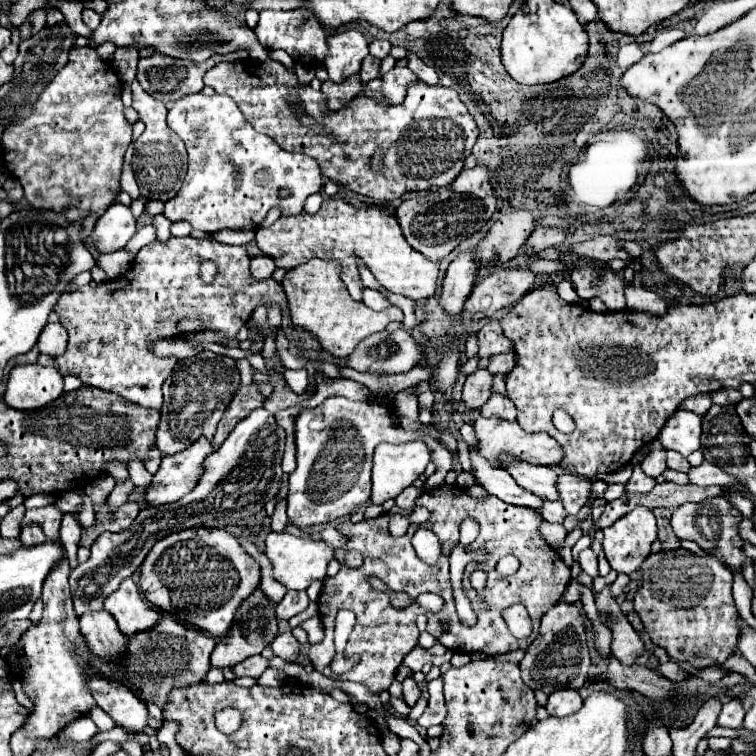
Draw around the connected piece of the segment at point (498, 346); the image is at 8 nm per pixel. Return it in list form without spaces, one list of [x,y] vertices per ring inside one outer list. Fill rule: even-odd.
[[[488,321],[480,331],[478,331],[478,341],[480,341],[480,357],[490,357],[496,353],[508,353],[514,349],[510,339],[502,335],[502,325],[498,321]]]

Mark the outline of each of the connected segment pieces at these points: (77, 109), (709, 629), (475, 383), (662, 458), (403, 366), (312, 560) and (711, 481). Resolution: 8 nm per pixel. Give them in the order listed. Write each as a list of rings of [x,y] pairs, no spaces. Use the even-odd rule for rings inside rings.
[[[72,47],[70,51],[70,57],[68,57],[68,63],[66,67],[62,67],[58,71],[58,75],[46,85],[46,89],[40,93],[38,101],[36,101],[36,109],[34,113],[18,123],[18,127],[8,127],[2,135],[2,163],[4,167],[8,169],[8,173],[20,181],[20,185],[24,187],[24,197],[26,201],[32,205],[32,207],[38,207],[38,209],[54,209],[54,211],[62,211],[62,207],[70,205],[72,211],[68,211],[68,219],[70,221],[76,221],[80,217],[86,217],[90,213],[96,213],[96,215],[102,215],[112,203],[116,203],[116,195],[120,193],[120,171],[122,171],[122,159],[124,159],[124,153],[128,149],[128,145],[132,143],[132,125],[130,121],[126,121],[124,117],[124,105],[122,105],[122,99],[120,99],[120,93],[122,93],[122,83],[118,81],[112,65],[108,61],[104,61],[96,49],[90,49],[90,47]]]
[[[658,551],[642,563],[642,589],[634,597],[634,609],[640,615],[654,645],[666,649],[676,661],[690,661],[694,667],[708,667],[712,663],[724,663],[736,651],[740,627],[736,623],[738,611],[730,589],[732,579],[726,569],[720,569],[716,559],[704,561],[698,555],[688,559],[688,551],[682,555],[678,555],[678,551]]]
[[[476,369],[466,377],[462,399],[468,409],[480,409],[488,401],[492,395],[492,379],[494,375],[488,369]]]
[[[660,439],[650,441],[650,453],[642,459],[640,467],[650,477],[658,477],[666,469],[666,449],[662,447]]]
[[[404,329],[366,337],[350,355],[348,367],[368,373],[406,373],[418,365],[422,345]]]
[[[270,531],[266,537],[266,555],[274,565],[274,577],[284,583],[288,589],[308,589],[312,581],[326,577],[326,565],[334,559],[334,547],[328,545],[322,537],[314,539],[312,533],[302,533],[300,537],[288,533]]]
[[[704,461],[698,467],[690,467],[688,469],[688,479],[694,485],[700,487],[708,487],[708,485],[722,485],[722,487],[730,487],[730,485],[738,485],[738,481],[732,475],[726,475],[720,467]]]

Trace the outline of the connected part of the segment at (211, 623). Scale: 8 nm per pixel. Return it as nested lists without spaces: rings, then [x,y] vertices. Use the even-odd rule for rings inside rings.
[[[186,529],[162,537],[140,567],[140,587],[146,599],[172,615],[174,621],[196,627],[220,639],[232,625],[238,605],[260,585],[258,563],[224,529]]]

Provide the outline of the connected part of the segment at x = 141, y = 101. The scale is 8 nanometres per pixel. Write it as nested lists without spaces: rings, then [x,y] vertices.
[[[137,79],[131,84],[132,107],[138,111],[140,119],[146,123],[146,131],[134,141],[134,159],[132,169],[140,193],[148,199],[162,199],[168,201],[176,195],[182,185],[186,173],[186,149],[182,139],[166,125],[166,105],[154,97],[150,97],[138,83]]]

